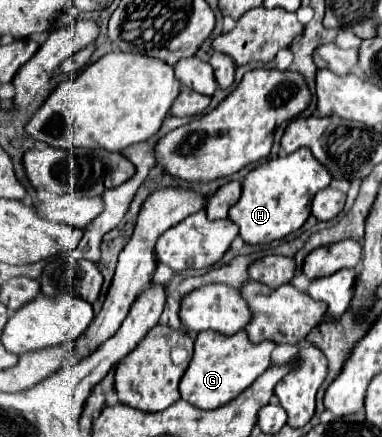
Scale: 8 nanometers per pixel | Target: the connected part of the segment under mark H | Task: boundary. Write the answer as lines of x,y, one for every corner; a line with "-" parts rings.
299,148
289,156
277,156
259,164
243,180
243,194
229,210
229,218
239,226
239,234
249,244
267,244
299,230
311,214
313,196
331,184
333,176
311,156
309,148

